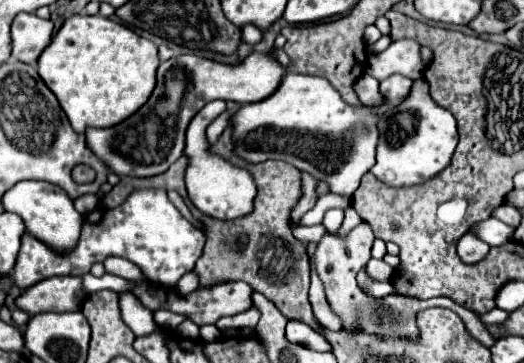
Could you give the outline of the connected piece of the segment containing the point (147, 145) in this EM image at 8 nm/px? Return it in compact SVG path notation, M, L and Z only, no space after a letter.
M252 52L238 64L220 64L202 56L176 56L160 64L158 84L150 100L128 120L112 128L88 128L86 140L92 152L118 176L150 178L166 172L184 152L184 134L192 116L212 100L252 104L266 100L278 90L286 68L272 54Z

